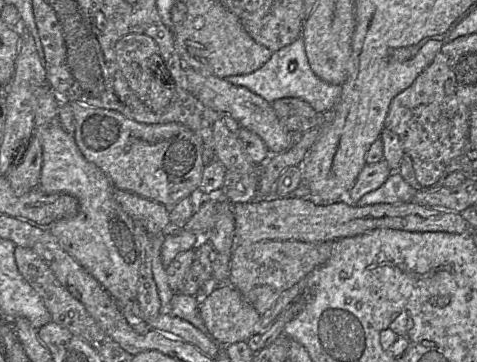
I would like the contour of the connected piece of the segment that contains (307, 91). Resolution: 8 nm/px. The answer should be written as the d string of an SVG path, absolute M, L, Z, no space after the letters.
M298 37L291 44L275 51L259 69L244 75L232 75L225 80L233 85L242 86L272 103L285 97L300 98L308 102L319 115L329 114L341 98L342 87L327 83L311 70L305 53L304 41Z

